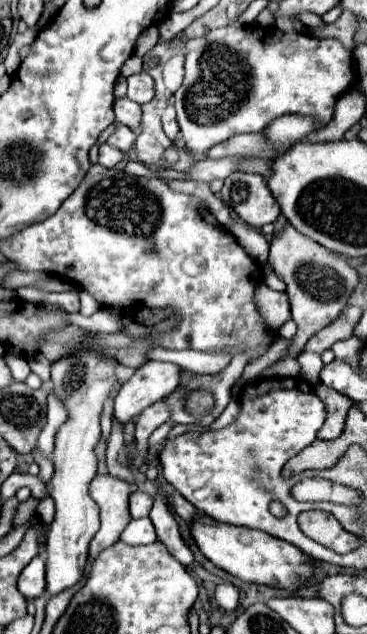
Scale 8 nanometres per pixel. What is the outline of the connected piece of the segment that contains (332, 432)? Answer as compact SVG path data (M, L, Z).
M322 383L316 385L314 391L326 407L326 423L318 431L318 439L336 439L344 429L346 395L340 395L340 393L332 391L330 387L324 387Z

